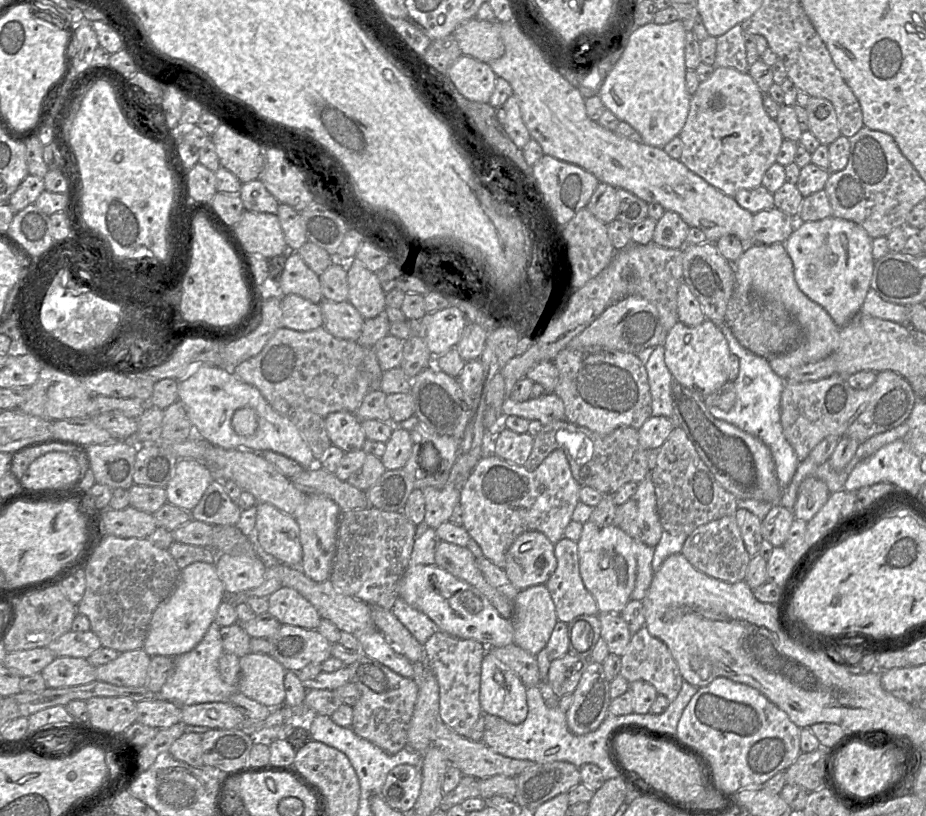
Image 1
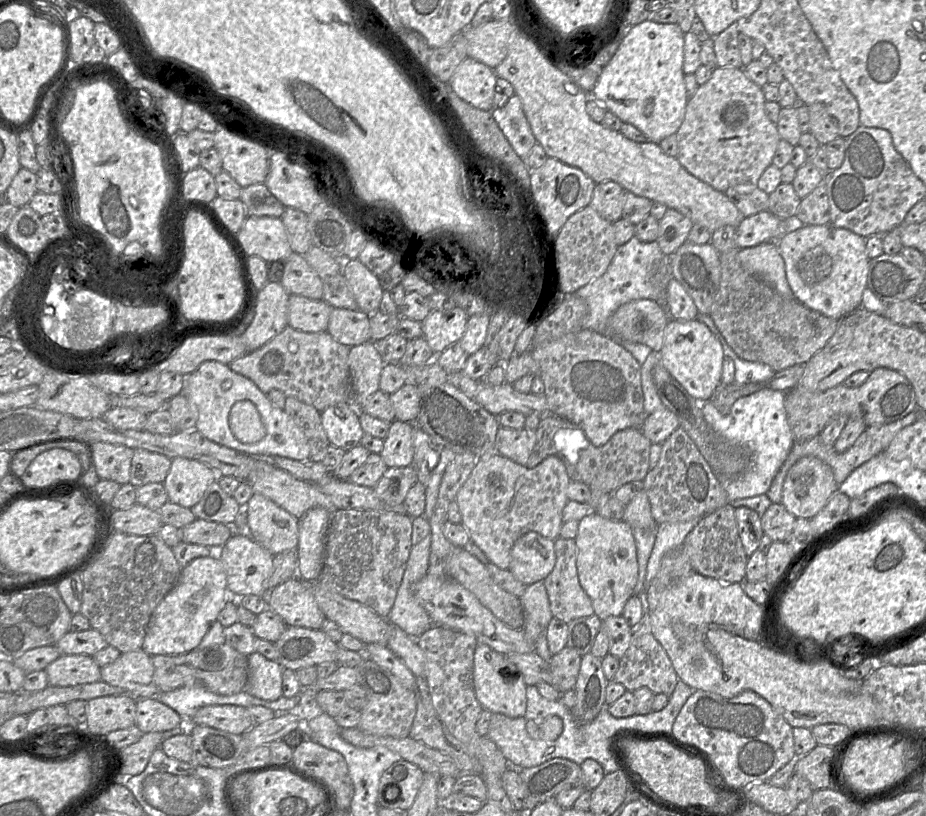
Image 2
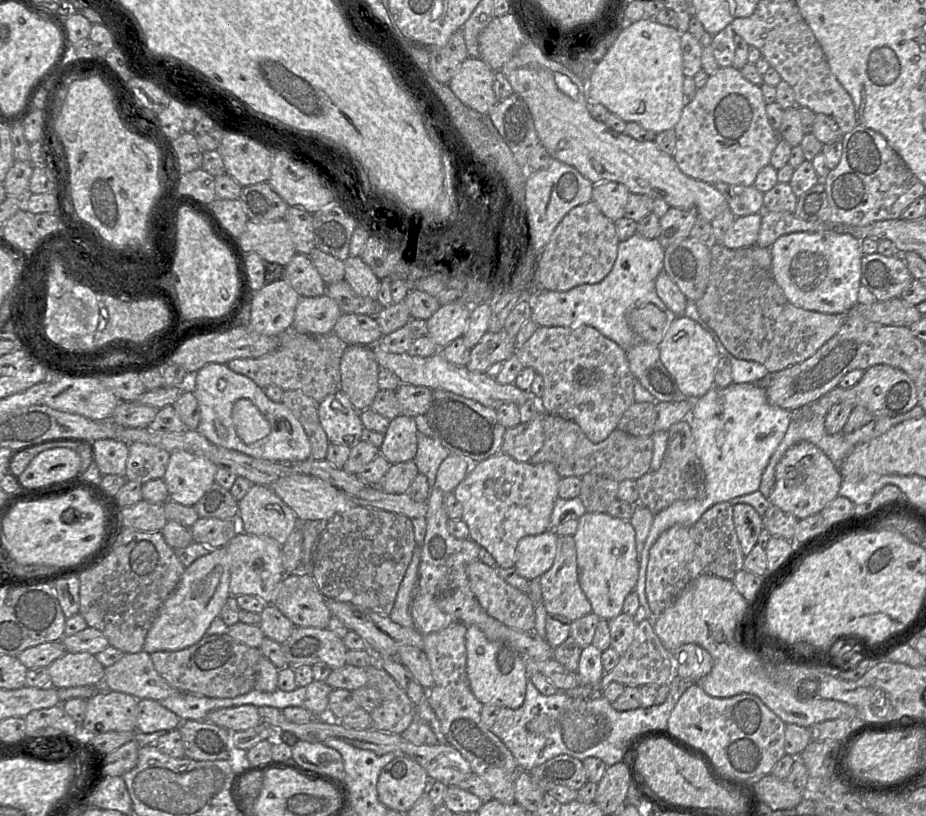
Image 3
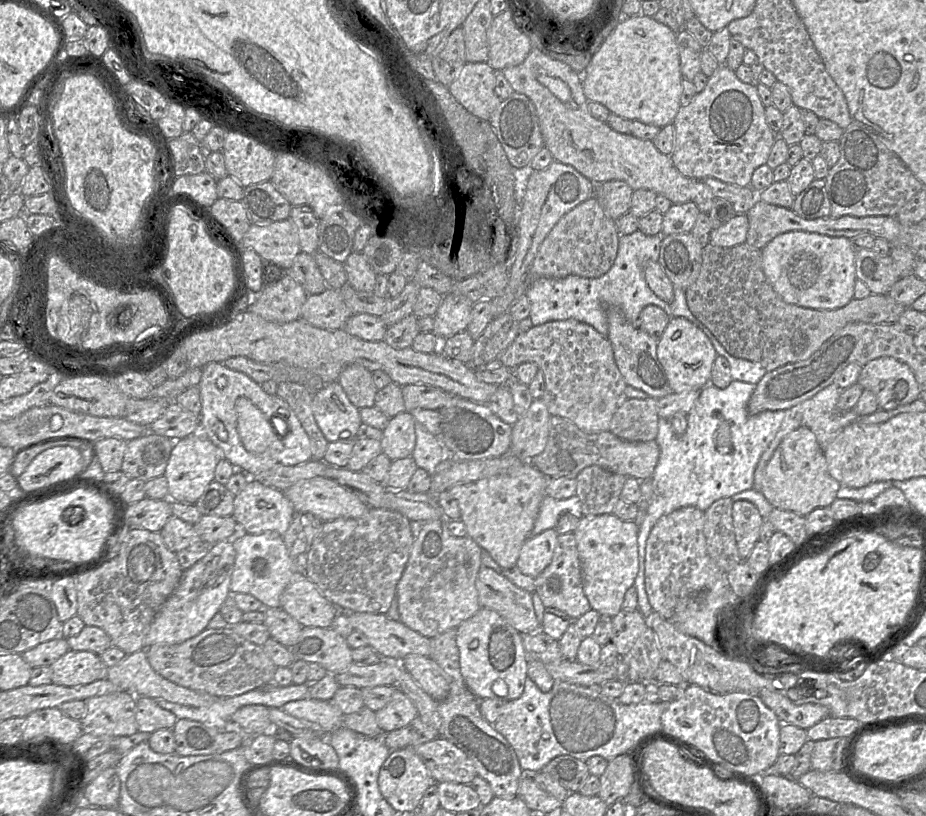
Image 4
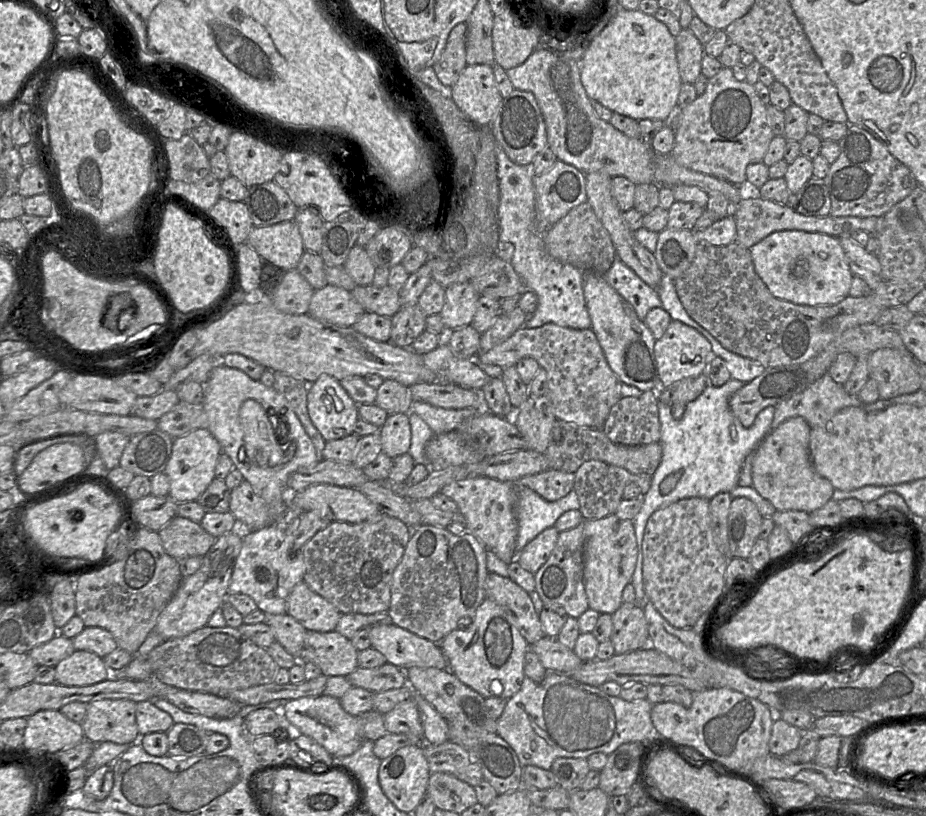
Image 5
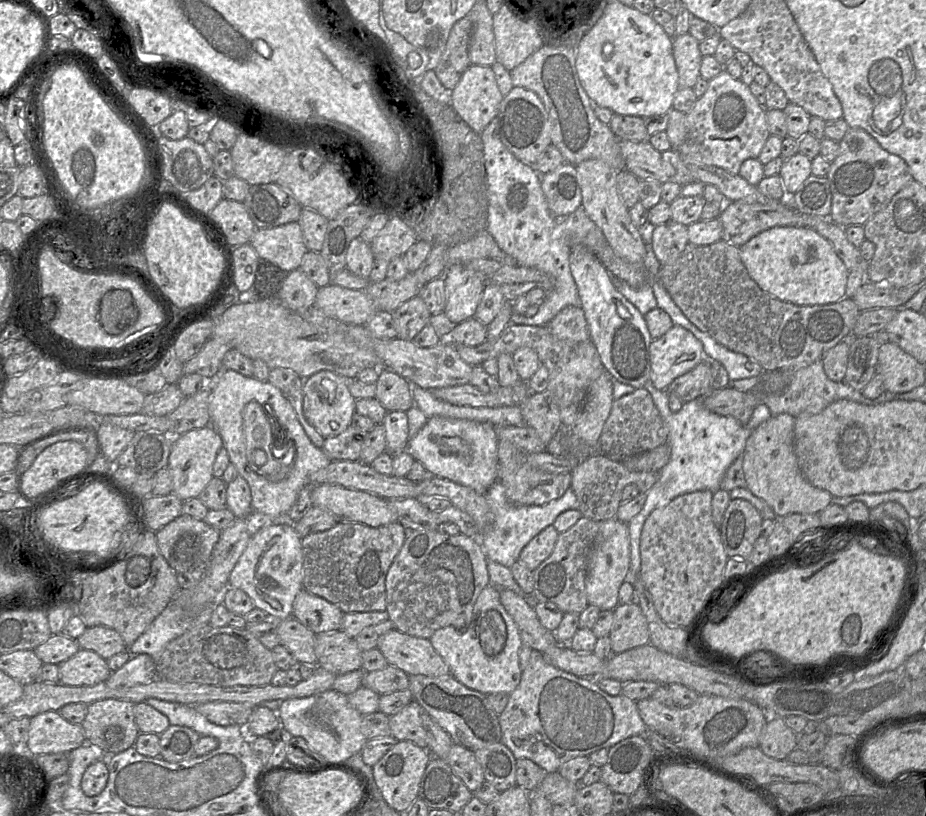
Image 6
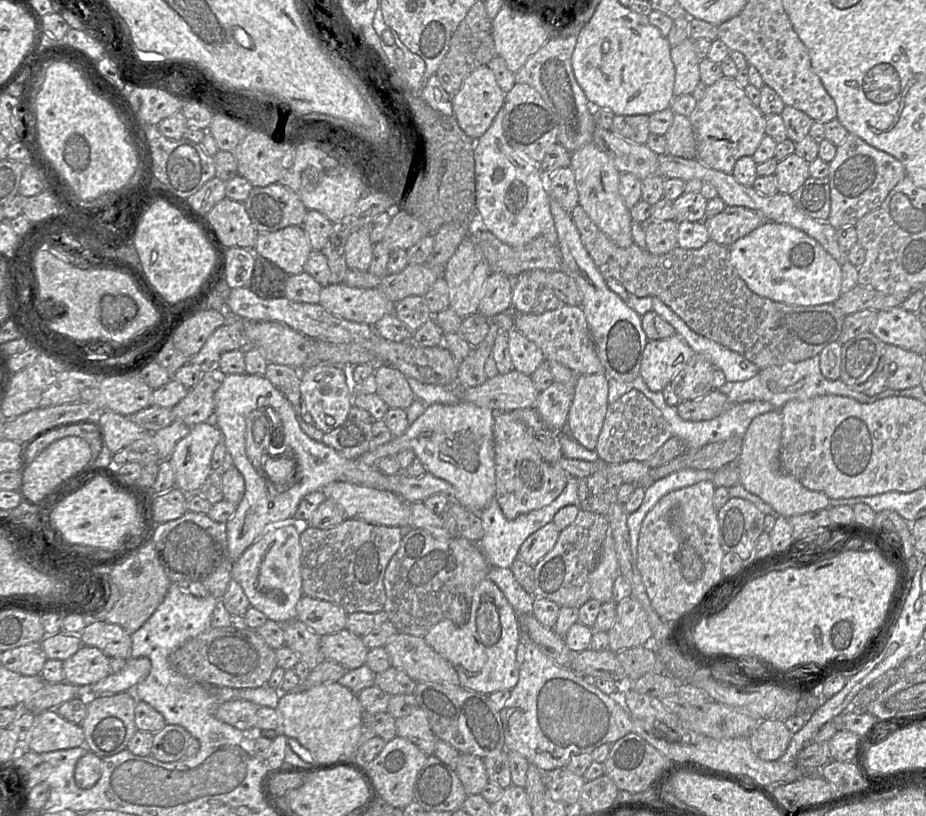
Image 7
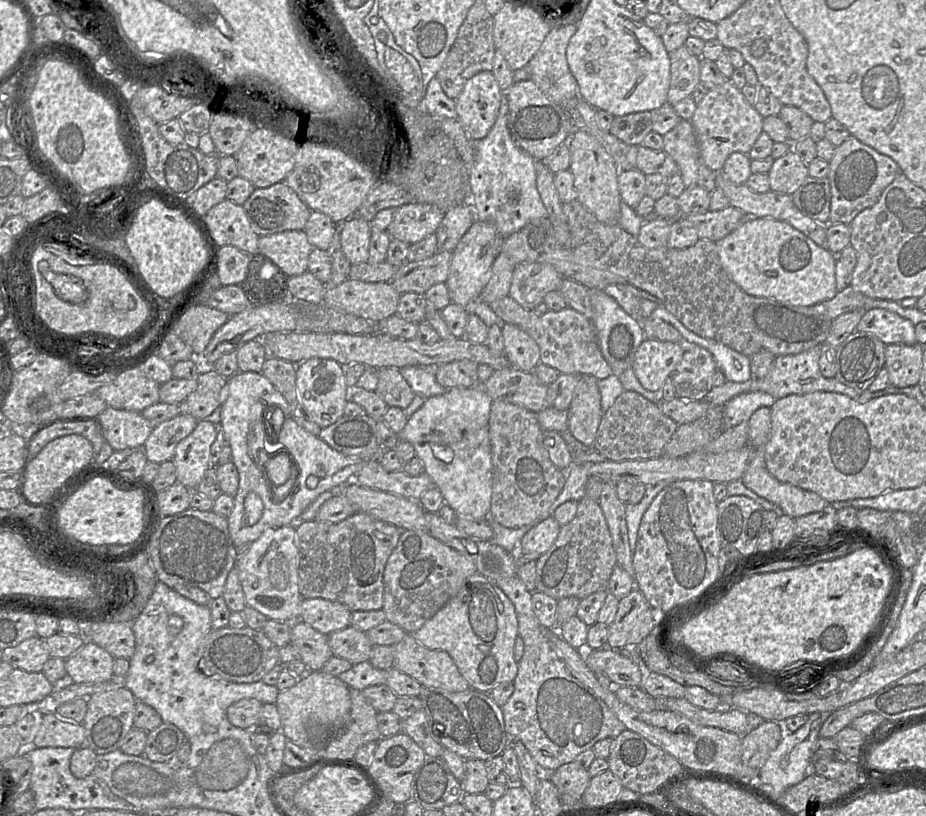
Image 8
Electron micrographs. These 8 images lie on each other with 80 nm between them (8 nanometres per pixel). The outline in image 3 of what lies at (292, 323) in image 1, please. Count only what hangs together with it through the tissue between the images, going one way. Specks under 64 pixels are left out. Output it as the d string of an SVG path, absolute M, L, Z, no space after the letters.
M326 293L317 297L300 297L292 328L302 334L327 334L333 331L341 315L337 302Z

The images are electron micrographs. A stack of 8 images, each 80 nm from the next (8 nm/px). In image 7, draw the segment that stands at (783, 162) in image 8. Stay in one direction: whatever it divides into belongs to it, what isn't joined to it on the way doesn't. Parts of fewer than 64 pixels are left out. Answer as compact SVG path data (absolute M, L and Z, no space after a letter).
M794 152L778 162L774 176L778 191L791 195L810 177L809 163Z

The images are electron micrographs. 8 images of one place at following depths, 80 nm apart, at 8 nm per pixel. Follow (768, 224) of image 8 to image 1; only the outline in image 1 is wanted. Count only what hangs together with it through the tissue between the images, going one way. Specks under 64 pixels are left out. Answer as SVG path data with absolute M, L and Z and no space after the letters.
M833 216L812 222L798 222L784 242L793 262L794 278L799 289L822 306L840 328L857 315L870 290L874 270L872 240L860 225Z

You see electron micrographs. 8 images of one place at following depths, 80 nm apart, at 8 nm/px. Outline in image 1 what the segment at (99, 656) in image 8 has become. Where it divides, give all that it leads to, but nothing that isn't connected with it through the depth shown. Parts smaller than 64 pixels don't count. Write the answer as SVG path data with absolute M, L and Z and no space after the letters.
M56 657L43 670L47 687L61 688L96 680L96 668L85 658Z

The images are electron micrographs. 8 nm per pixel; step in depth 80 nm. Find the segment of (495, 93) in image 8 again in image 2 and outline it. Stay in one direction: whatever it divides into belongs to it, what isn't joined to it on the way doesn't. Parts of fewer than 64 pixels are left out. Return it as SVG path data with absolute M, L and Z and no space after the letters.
M466 57L455 69L449 84L465 102L481 110L491 111L497 75L484 63Z

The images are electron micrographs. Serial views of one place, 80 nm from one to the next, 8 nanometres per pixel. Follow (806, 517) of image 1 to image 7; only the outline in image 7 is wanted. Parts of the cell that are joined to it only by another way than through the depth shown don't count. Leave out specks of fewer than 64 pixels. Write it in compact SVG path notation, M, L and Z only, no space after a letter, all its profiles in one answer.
M779 410L758 415L751 421L738 457L740 484L784 517L828 508L829 498L825 493L807 489L794 477L782 471L779 461L782 430L783 418Z

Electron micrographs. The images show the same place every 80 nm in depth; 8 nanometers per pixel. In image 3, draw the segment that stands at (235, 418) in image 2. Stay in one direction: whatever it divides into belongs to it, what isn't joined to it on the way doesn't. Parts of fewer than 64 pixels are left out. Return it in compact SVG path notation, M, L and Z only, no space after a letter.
M247 398L236 400L232 407L232 420L239 439L253 444L271 432L271 426L258 407Z

